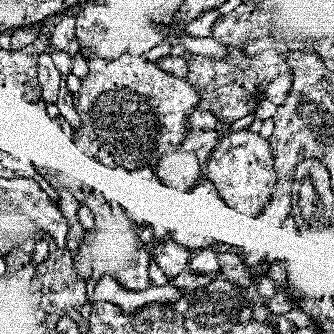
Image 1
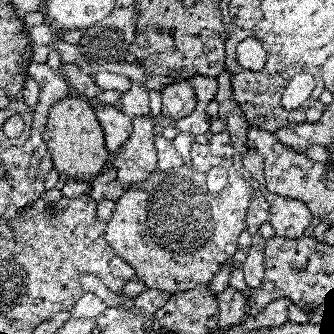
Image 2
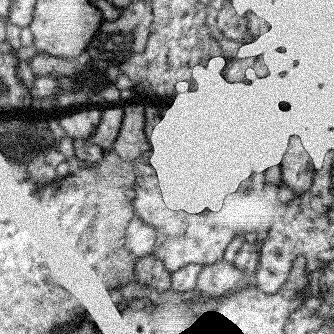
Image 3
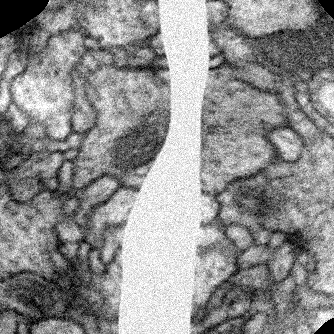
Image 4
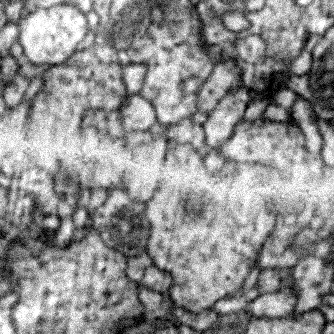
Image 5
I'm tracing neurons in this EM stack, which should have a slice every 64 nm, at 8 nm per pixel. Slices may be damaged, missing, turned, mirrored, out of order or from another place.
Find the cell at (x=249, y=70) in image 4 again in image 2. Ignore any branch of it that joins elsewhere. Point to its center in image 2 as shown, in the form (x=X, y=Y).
(x=148, y=303)

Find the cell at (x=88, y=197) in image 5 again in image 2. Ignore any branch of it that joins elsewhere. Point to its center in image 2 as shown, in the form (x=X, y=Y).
(x=73, y=189)

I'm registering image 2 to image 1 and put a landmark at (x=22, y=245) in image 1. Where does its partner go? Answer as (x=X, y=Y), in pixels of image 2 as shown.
(x=292, y=126)

